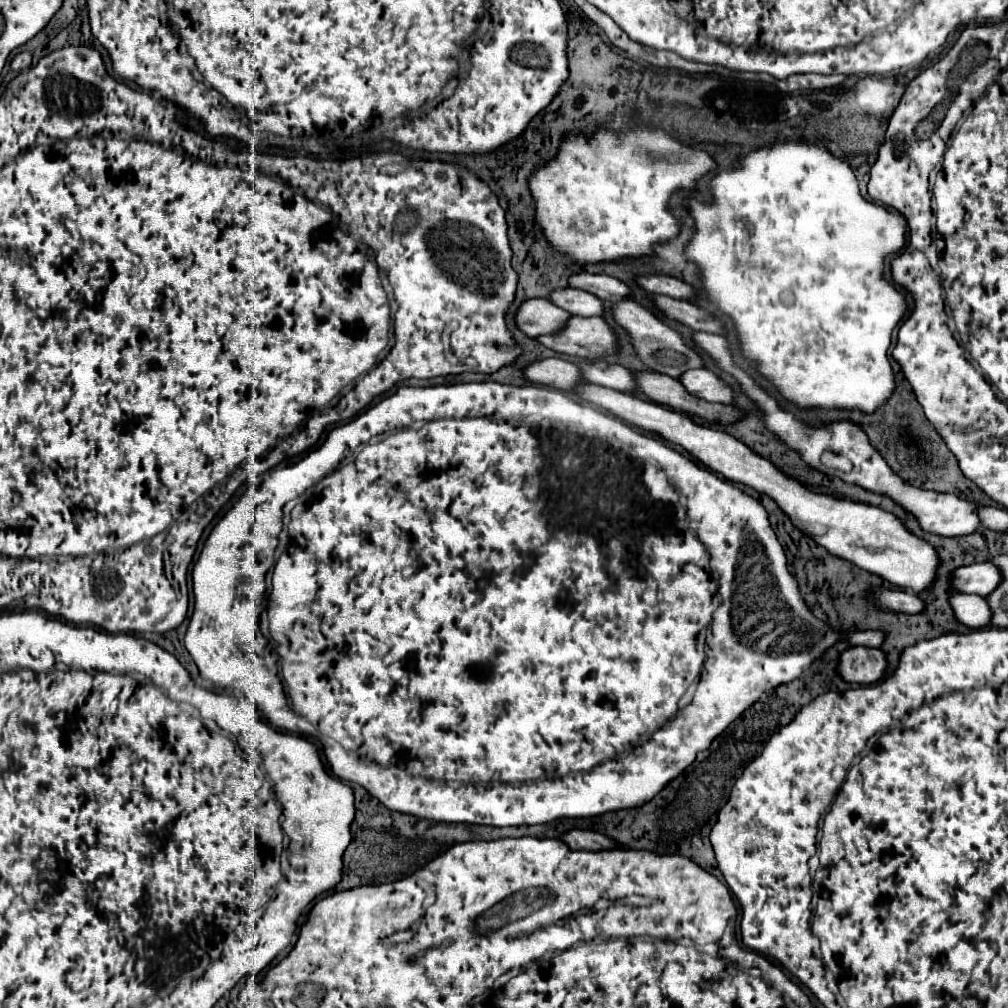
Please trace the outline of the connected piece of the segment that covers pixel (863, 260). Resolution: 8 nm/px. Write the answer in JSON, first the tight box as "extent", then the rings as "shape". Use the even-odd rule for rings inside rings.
{"extent":[682,142,908,412],"shape":[[[798,142],[776,144],[772,148],[762,148],[746,154],[740,160],[738,168],[720,172],[718,176],[712,178],[712,196],[714,196],[712,204],[702,204],[694,198],[682,200],[682,204],[690,208],[698,228],[694,240],[686,248],[686,256],[694,260],[702,270],[704,276],[702,293],[705,294],[706,291],[706,296],[732,318],[738,336],[742,340],[744,354],[750,360],[758,362],[760,374],[764,374],[782,392],[782,396],[786,396],[800,408],[854,408],[862,412],[874,412],[874,408],[886,402],[894,390],[892,366],[888,362],[886,352],[890,346],[890,334],[906,312],[906,300],[894,286],[890,286],[884,280],[882,270],[884,270],[884,258],[888,254],[899,252],[906,244],[908,230],[906,220],[896,212],[886,210],[884,206],[866,202],[860,196],[856,176],[846,162],[834,158],[824,148],[798,144]]]}

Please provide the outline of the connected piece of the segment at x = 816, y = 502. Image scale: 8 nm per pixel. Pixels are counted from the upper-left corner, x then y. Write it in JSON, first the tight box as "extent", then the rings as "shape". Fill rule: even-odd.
{"extent":[574,384,940,594],"shape":[[[596,384],[578,386],[574,390],[582,400],[608,410],[610,414],[622,418],[628,424],[634,424],[642,430],[656,432],[662,438],[670,440],[672,444],[680,444],[684,450],[688,450],[694,458],[698,458],[702,464],[706,464],[710,470],[722,474],[730,482],[746,484],[760,494],[768,494],[794,522],[796,528],[800,528],[806,536],[814,538],[818,544],[822,544],[828,552],[834,556],[840,556],[852,564],[856,564],[862,570],[868,570],[872,574],[878,574],[880,578],[888,580],[894,586],[908,588],[914,594],[920,594],[934,586],[936,572],[940,566],[940,558],[936,550],[922,538],[914,536],[900,518],[894,514],[862,504],[862,502],[850,502],[850,500],[838,500],[824,494],[816,494],[810,488],[804,488],[800,482],[788,478],[782,474],[772,462],[752,452],[746,444],[736,440],[734,436],[712,430],[706,426],[700,426],[692,422],[690,416],[664,408],[660,404],[642,400],[634,394],[622,394],[618,390],[602,388]]]}

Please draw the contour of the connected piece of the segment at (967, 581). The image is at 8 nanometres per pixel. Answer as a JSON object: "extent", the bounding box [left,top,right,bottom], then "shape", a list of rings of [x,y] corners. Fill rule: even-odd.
{"extent":[952,562,1002,596],"shape":[[[992,562],[962,566],[962,568],[954,570],[952,584],[958,592],[988,596],[1002,584],[1002,572]]]}

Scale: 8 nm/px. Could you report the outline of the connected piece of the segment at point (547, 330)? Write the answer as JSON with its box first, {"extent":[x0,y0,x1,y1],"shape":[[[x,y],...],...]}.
{"extent":[516,300,570,338],"shape":[[[550,300],[524,302],[516,314],[518,328],[532,338],[556,334],[562,330],[562,326],[566,326],[568,320],[570,314],[566,310],[560,310]]]}

